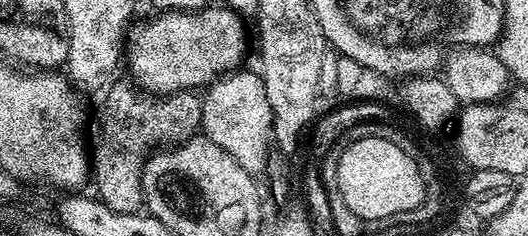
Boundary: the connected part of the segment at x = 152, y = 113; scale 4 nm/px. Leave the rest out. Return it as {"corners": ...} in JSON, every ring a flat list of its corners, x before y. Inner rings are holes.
{"corners":[[130,80,117,81,102,94,99,138,95,145,93,141,89,169,99,184,98,200,118,213,133,213,143,205,143,168,148,157,156,147,179,145,200,132,203,97,195,91,148,95]]}

